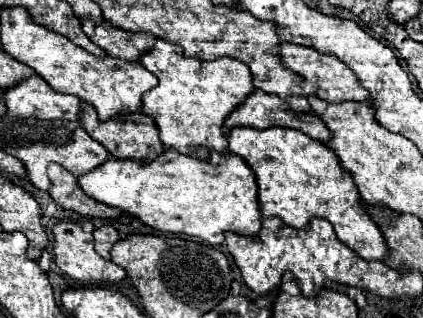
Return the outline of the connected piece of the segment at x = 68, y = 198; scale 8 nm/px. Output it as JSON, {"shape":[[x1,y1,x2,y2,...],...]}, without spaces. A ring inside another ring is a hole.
{"shape":[[59,164,49,166,47,172,49,172,49,178,53,182,49,194,65,210,77,212,77,214,87,216,87,218,109,218,109,220,113,220,113,218,123,216,121,210,105,206,105,204,93,200,91,196,87,196,83,192,83,188,79,188,77,178,71,172,63,170]]}

